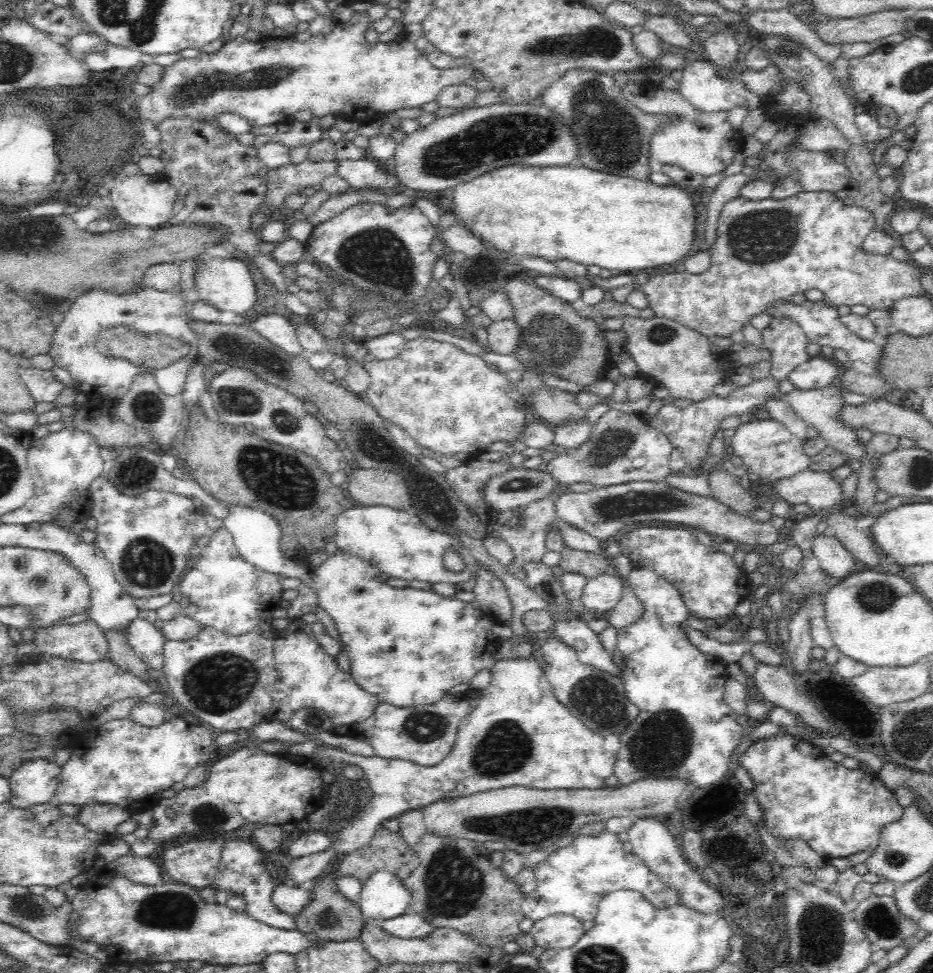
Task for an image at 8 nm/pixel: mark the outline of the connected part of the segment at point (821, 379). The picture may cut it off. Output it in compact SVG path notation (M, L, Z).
M819 355L797 366L787 379L795 390L812 390L830 386L839 372L837 361Z

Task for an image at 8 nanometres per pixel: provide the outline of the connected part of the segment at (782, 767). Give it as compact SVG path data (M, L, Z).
M772 735L764 739L758 740L748 747L746 752L739 756L740 764L748 771L754 784L753 790L756 793L761 811L763 812L763 818L765 825L770 834L778 834L784 837L792 837L794 840L804 840L810 845L812 850L818 852L827 859L830 858L844 858L850 856L850 854L856 854L856 852L868 852L872 851L873 848L878 844L878 837L880 829L884 824L892 822L893 820L899 819L902 815L903 808L898 803L898 799L892 792L892 789L888 789L886 785L871 773L867 773L863 769L848 769L846 766L840 763L839 759L833 759L831 754L825 753L822 749L815 747L814 745L807 746L806 743L797 737L791 735Z

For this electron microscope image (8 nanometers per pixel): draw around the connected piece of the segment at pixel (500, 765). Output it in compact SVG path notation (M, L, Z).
M534 658L532 660L506 659L497 661L491 672L490 684L478 693L479 699L476 708L460 721L453 747L448 756L445 756L438 764L425 767L408 760L384 760L377 756L348 756L348 753L342 754L340 748L324 748L321 743L317 742L312 758L320 768L329 768L338 762L346 762L345 764L354 762L364 769L373 795L369 804L356 816L356 830L339 830L338 838L333 839L330 848L292 860L286 868L288 869L286 876L288 884L302 886L306 882L310 883L316 877L324 876L337 859L366 846L374 831L384 822L398 818L403 812L422 809L437 800L453 799L475 792L508 787L558 791L559 789L597 789L605 786L606 778L614 774L617 755L604 749L604 738L594 736L588 728L584 728L582 723L568 712L567 708L560 706L544 672L542 672L541 665Z

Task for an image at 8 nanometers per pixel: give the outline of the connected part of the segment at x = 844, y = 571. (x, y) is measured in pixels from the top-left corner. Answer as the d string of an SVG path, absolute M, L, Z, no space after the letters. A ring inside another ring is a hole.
M819 534L812 541L813 555L819 560L820 567L828 573L828 576L838 577L840 580L848 576L848 572L854 566L854 558L846 547L831 534Z

